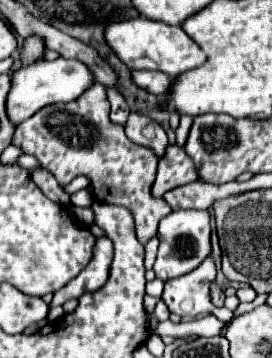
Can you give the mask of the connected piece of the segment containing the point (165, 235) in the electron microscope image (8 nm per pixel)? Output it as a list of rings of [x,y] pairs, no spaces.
[[[175,210],[159,224],[159,252],[155,260],[155,272],[161,280],[183,276],[185,268],[197,268],[211,254],[211,214],[209,210]]]

